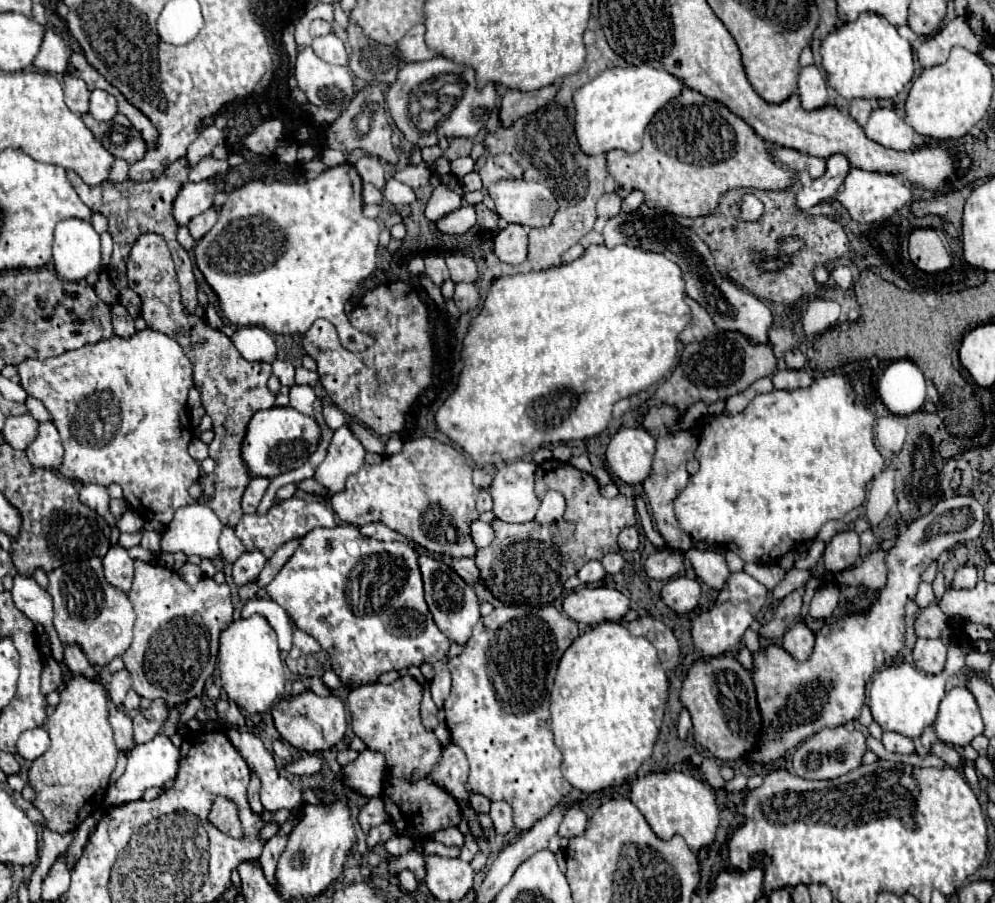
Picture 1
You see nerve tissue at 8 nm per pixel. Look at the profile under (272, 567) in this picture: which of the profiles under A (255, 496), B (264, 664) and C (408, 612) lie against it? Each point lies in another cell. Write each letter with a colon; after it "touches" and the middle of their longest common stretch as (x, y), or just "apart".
A: apart
B: apart
C: touches (283, 564)

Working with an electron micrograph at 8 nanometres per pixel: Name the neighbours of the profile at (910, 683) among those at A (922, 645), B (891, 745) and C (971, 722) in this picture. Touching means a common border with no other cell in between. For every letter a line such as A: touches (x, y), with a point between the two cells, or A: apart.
A: touches (922, 670)
B: touches (899, 733)
C: touches (938, 707)

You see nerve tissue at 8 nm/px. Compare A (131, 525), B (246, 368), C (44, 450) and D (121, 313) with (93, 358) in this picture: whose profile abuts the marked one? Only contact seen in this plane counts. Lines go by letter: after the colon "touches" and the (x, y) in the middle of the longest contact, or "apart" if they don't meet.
A: touches (137, 514)
B: touches (180, 346)
C: touches (61, 443)
D: touches (123, 336)

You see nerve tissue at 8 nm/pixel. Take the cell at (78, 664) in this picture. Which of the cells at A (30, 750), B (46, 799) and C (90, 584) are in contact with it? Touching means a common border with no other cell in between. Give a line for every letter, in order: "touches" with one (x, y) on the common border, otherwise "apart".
A: apart
B: touches (87, 678)
C: touches (83, 653)

